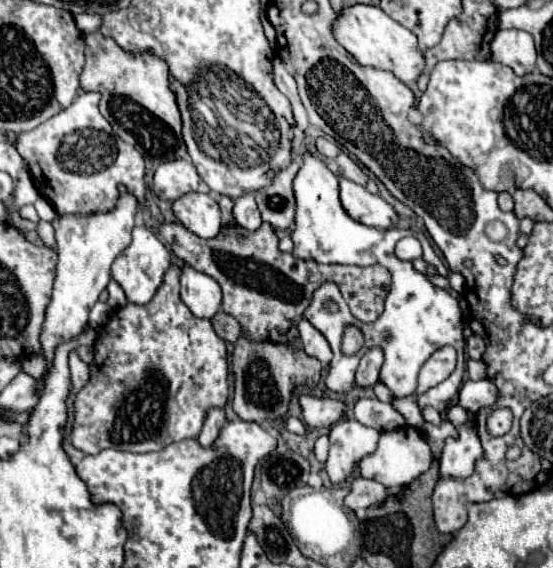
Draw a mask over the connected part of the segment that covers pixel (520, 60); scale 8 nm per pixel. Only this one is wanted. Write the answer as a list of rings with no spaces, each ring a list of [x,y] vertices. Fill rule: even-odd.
[[[502,29],[498,35],[494,35],[492,47],[492,59],[508,65],[518,77],[528,75],[536,67],[536,49],[534,39],[530,33],[520,29]]]

